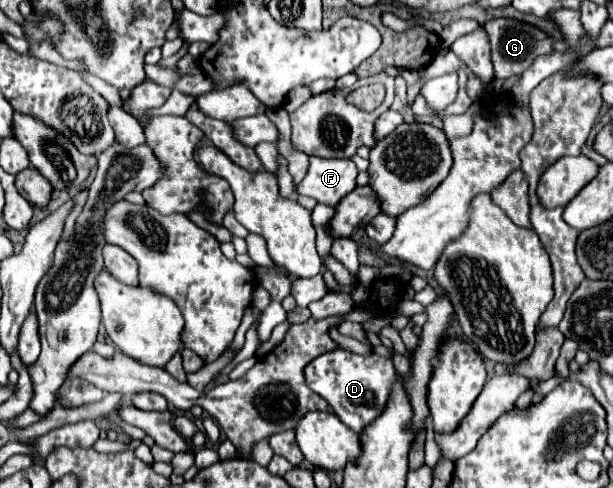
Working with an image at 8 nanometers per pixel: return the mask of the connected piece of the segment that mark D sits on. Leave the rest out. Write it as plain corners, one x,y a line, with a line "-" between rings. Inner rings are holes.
342,348
324,352
306,366
304,374
308,388
320,394
334,410
334,414
340,418
340,422
344,422
356,434
360,434
366,424
370,424
378,414
382,414
388,394
392,390
392,382
396,380
392,360
376,354
374,350
366,356

